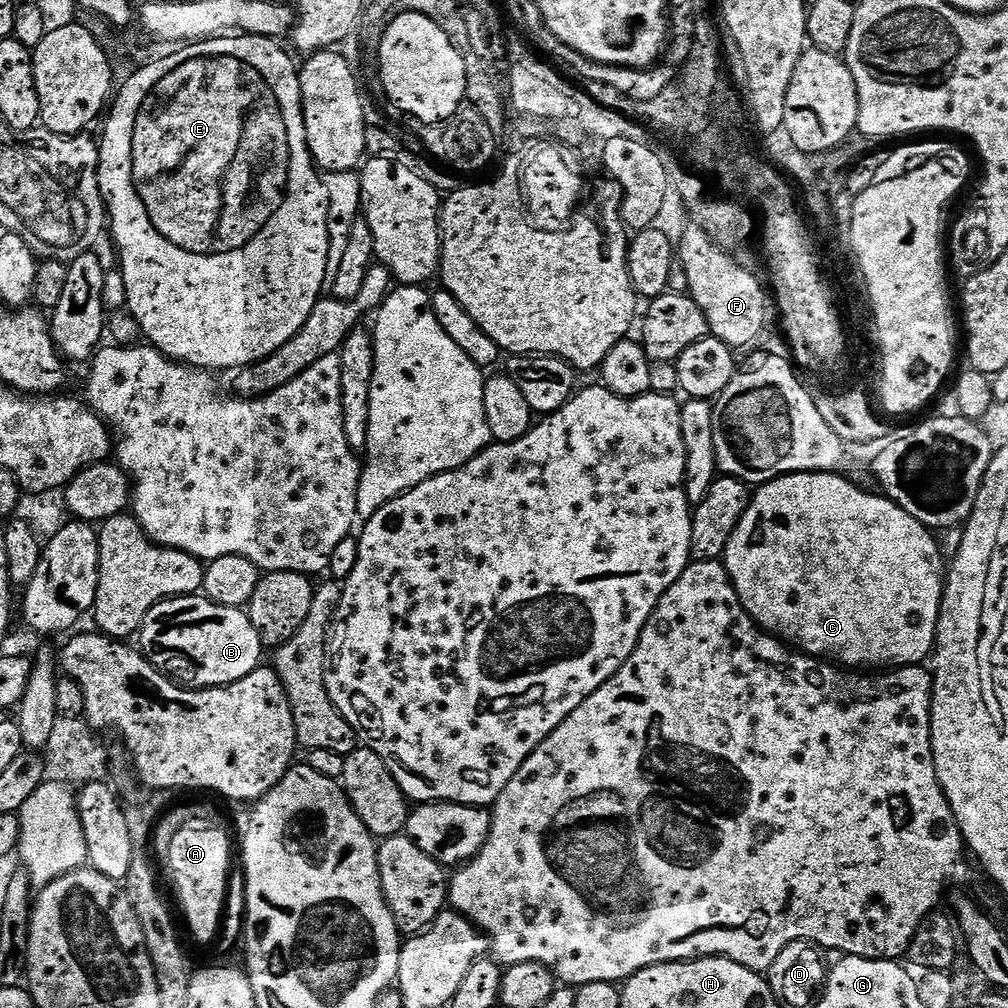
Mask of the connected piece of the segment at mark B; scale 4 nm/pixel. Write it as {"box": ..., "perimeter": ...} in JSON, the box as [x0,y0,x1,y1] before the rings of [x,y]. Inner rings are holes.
{"box":[143,594,266,690],"perimeter":[[[203,594],[195,596],[174,596],[171,600],[163,600],[148,611],[144,622],[143,635],[148,635],[152,643],[150,659],[153,666],[165,676],[181,686],[193,690],[201,688],[225,688],[228,684],[237,684],[256,668],[261,667],[266,645],[260,638],[260,632],[252,625],[252,617],[245,609],[231,608],[216,604]]]}

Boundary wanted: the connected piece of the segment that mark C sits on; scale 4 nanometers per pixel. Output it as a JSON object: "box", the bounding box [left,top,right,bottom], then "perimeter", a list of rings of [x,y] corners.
{"box":[722,471,946,670],"perimeter":[[[839,471],[795,472],[789,476],[779,476],[778,479],[770,480],[755,489],[752,503],[734,530],[728,547],[724,549],[722,563],[728,570],[729,578],[732,579],[732,587],[740,595],[740,603],[765,632],[799,646],[809,656],[827,658],[852,670],[907,668],[923,665],[924,659],[927,656],[929,659],[936,647],[936,628],[940,625],[940,607],[944,601],[946,560],[944,564],[940,544],[932,536],[935,536],[933,529],[918,522],[918,518],[906,514],[902,506],[898,506],[883,494],[876,495],[859,489],[851,483],[847,475]]]}

